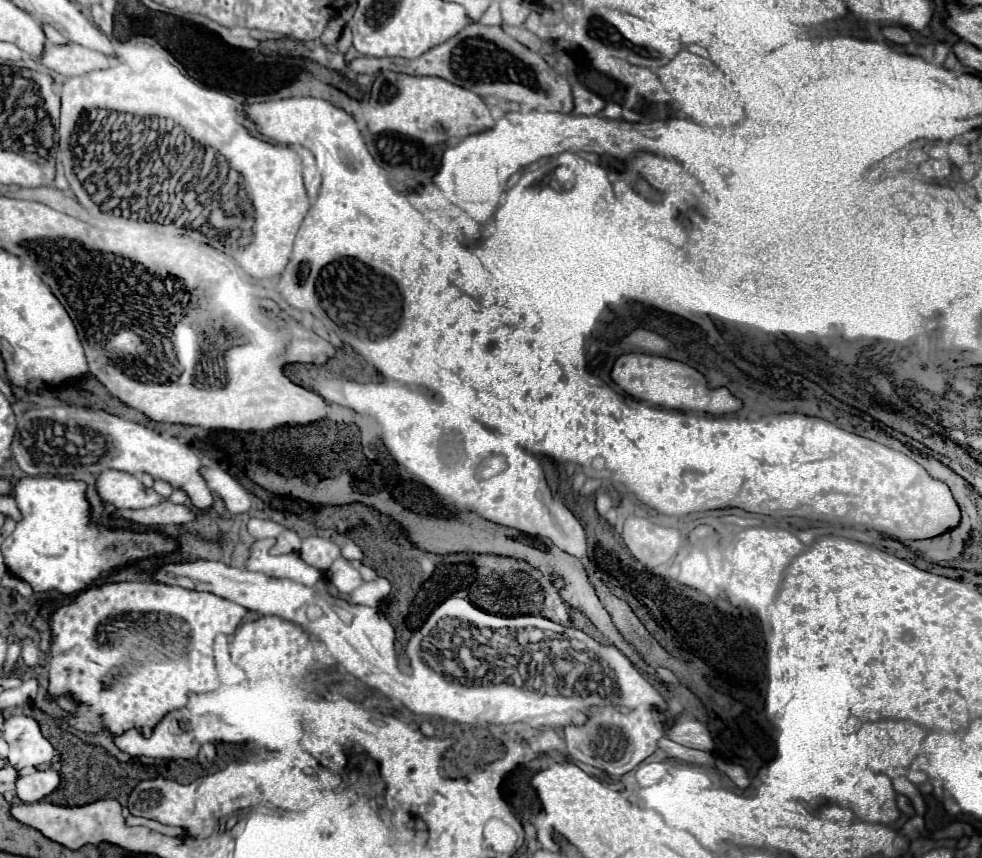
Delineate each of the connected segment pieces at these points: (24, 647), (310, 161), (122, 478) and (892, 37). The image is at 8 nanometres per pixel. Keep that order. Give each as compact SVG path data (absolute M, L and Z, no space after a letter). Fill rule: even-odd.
M21 637L19 643L21 643L21 659L23 659L23 665L27 669L35 669L35 667L45 667L47 665L47 655L39 649L39 645L33 643L33 639Z
M303 153L303 179L305 179L305 189L309 199L315 199L321 187L321 175L315 167L315 159L309 153Z
M107 469L97 477L97 491L103 501L117 509L145 509L167 501L153 489L147 489L135 475Z
M885 25L883 35L885 35L887 41L891 41L895 45L907 45L911 41L909 31L905 27L901 27L901 25Z

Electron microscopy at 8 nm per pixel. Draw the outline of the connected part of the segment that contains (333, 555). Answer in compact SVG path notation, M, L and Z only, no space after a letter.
M307 537L301 543L301 555L305 555L305 561L313 567L317 567L319 571L327 571L331 567L331 563L341 555L341 549L321 537Z

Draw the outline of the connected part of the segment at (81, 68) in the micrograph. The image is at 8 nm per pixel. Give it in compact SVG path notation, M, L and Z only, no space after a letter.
M45 43L43 55L39 61L61 75L83 75L95 69L107 69L109 61L105 55L91 51L83 45L77 43L67 43L67 45L51 45Z

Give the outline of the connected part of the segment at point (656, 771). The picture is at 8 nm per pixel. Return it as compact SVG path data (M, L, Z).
M643 761L643 763L639 763L637 769L635 769L635 779L637 779L637 783L643 785L643 787L653 785L653 783L659 783L665 775L667 775L667 767L665 767L663 763L657 763L657 761L653 761L653 763Z

